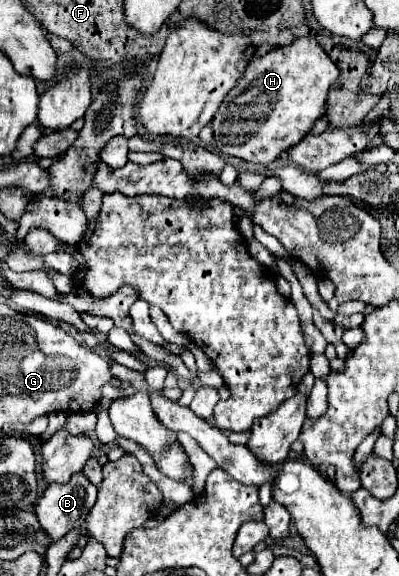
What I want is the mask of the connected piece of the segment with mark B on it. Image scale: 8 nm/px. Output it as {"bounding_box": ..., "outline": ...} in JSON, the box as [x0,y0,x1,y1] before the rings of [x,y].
{"bounding_box":[36,471,98,541],"outline":[[[82,471],[74,473],[68,483],[50,483],[48,485],[48,489],[44,491],[44,495],[40,497],[36,505],[36,515],[38,515],[42,529],[52,537],[52,541],[58,541],[68,531],[84,525],[86,515],[90,513],[92,505],[96,503],[96,493],[98,493],[96,485],[90,483]]]}

